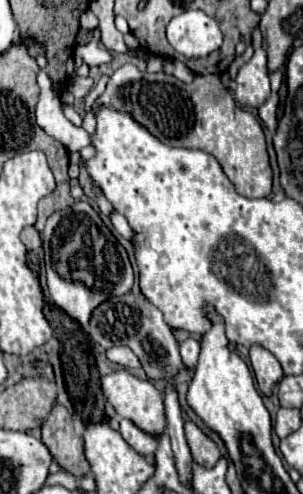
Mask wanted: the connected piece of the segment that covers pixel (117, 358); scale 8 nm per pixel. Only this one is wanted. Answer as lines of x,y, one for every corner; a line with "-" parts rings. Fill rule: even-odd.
109,347
107,349
107,359
111,363
117,363
117,365
127,367
127,369
139,367
139,359
133,355
133,351
129,351
129,347

